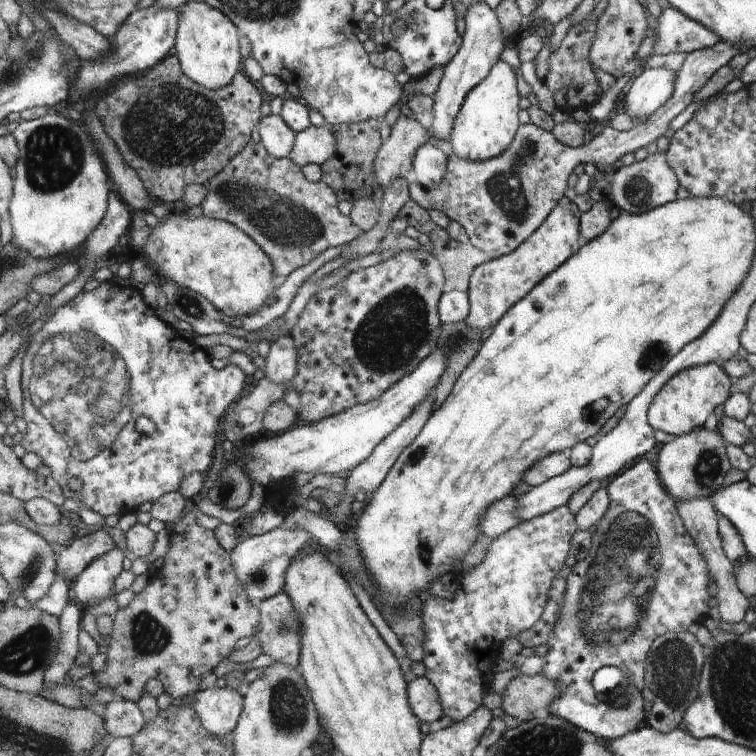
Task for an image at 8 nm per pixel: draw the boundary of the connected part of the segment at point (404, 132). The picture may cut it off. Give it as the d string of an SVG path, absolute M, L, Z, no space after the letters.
M406 115L391 126L390 136L382 141L374 159L375 177L383 190L395 180L411 175L414 156L428 140L432 140L429 130Z

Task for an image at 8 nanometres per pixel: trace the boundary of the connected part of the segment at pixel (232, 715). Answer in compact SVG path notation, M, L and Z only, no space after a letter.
M215 685L213 688L200 691L197 695L194 708L202 717L206 730L213 735L232 733L243 709L243 694L228 685Z

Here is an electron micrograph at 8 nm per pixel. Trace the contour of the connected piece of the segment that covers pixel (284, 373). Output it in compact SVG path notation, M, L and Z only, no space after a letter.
M281 334L274 339L266 361L265 377L275 383L288 383L297 374L297 344L292 335Z

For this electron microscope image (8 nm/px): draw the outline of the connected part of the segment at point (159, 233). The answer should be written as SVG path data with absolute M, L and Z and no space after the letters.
M183 213L173 214L167 221L162 221L159 228L154 228L152 230L148 243L141 253L143 253L146 258L150 259L157 268L157 271L161 272L165 277L177 280L177 283L180 283L183 287L190 287L197 293L203 294L206 297L206 300L210 301L210 304L213 304L214 308L217 308L228 320L235 318L240 319L240 316L244 315L249 315L250 317L253 313L256 314L260 306L266 302L266 298L270 298L270 296L272 296L272 292L274 292L274 288L276 288L277 285L276 281L273 280L276 276L273 261L270 260L270 257L266 254L265 249L254 242L253 237L249 237L245 232L242 232L237 225L230 224L228 221L220 219L210 219L204 215L198 217L197 219L190 219Z

